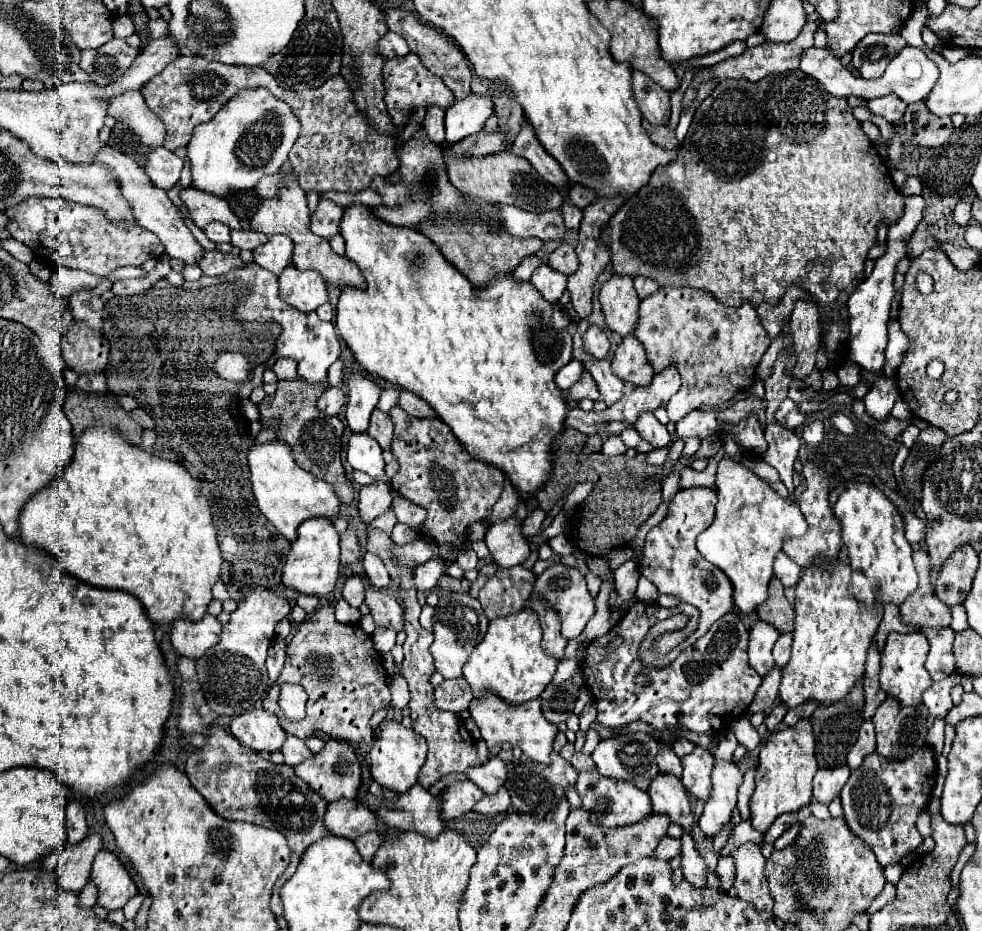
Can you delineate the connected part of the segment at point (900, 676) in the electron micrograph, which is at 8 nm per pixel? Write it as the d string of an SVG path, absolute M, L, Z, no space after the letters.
M891 632L887 636L885 650L881 654L881 688L899 700L903 706L917 706L921 704L921 694L933 684L929 672L925 670L925 658L929 652L929 642L921 632L897 634Z

